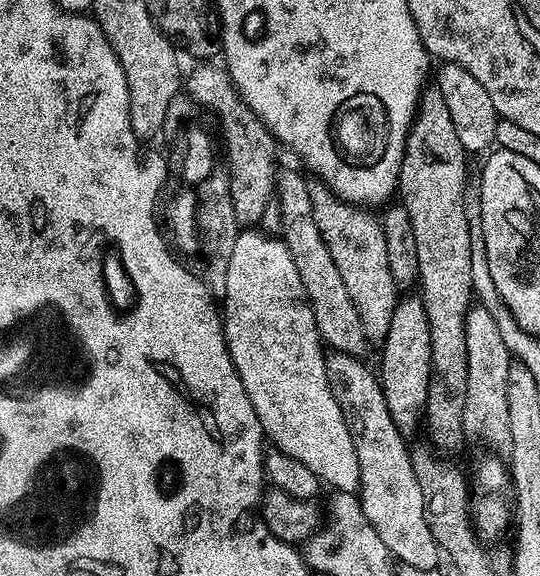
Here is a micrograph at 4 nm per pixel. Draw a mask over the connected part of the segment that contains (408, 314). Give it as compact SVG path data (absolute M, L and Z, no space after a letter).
M417 294L397 300L387 337L381 341L380 348L380 382L388 413L399 431L409 433L416 430L418 425L420 427L423 422L432 365L432 333L428 329L428 313L424 313L424 305Z

